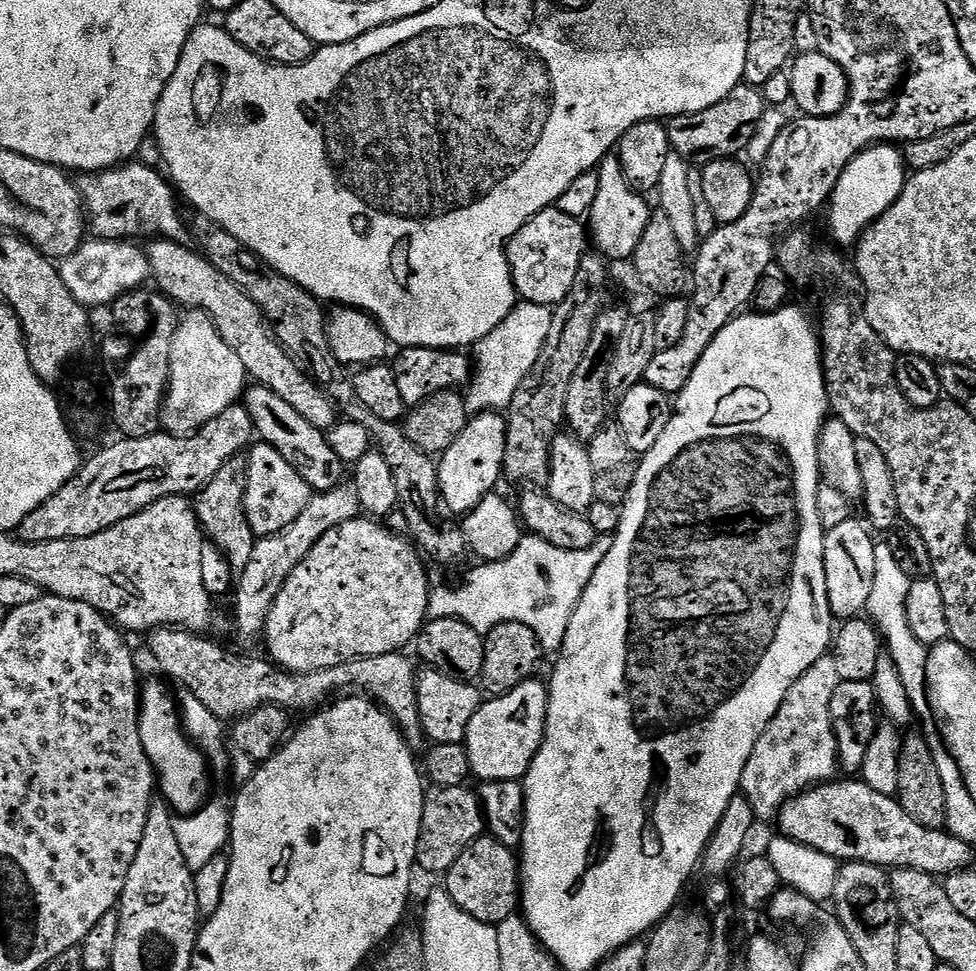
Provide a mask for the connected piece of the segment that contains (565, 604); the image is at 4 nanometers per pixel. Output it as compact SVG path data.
M533 534L521 535L514 554L510 554L505 560L490 560L481 563L481 568L476 568L468 576L465 584L460 584L456 589L440 588L428 597L428 614L433 620L438 618L454 618L469 624L474 630L487 634L494 630L502 622L522 622L522 626L530 626L538 638L538 642L544 647L545 653L559 653L564 645L564 639L570 626L570 618L590 582L594 578L594 570L602 562L602 558L614 546L615 535L599 535L596 544L586 550L559 549L550 541L543 540Z

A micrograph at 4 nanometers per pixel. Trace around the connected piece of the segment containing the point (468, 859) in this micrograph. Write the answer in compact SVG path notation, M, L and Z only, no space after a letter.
M487 834L462 850L458 862L450 866L443 880L444 891L478 922L494 925L506 922L506 918L517 915L522 904L522 873L517 853Z

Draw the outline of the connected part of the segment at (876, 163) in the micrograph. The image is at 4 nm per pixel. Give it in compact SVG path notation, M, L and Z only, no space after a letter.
M873 144L862 154L854 157L846 166L842 178L838 178L838 186L834 186L832 199L826 205L828 232L833 236L831 239L837 245L855 245L864 231L879 216L886 214L886 210L890 210L892 203L902 194L905 179L904 154L899 147Z

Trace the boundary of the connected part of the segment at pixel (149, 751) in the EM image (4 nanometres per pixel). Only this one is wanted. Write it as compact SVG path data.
M158 682L145 683L140 693L142 750L146 750L146 758L150 758L152 763L152 771L155 772L158 781L159 795L173 813L180 816L191 816L201 811L209 799L209 765L203 753L196 748L184 732L177 697L172 692L168 693L167 683L164 683L165 685L156 683Z

